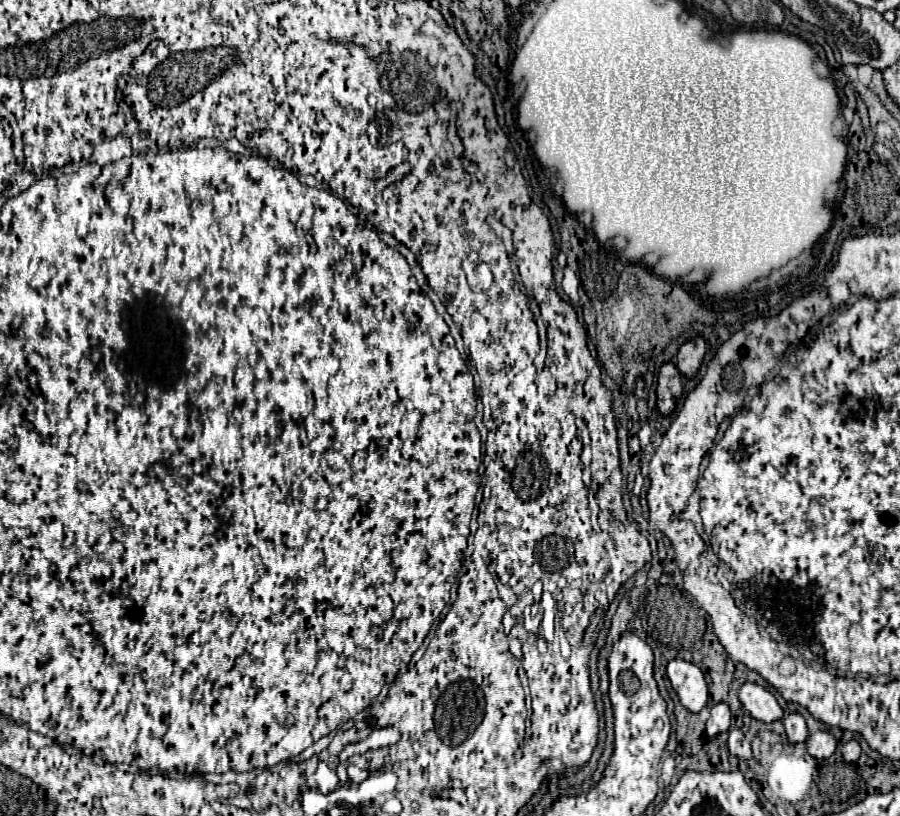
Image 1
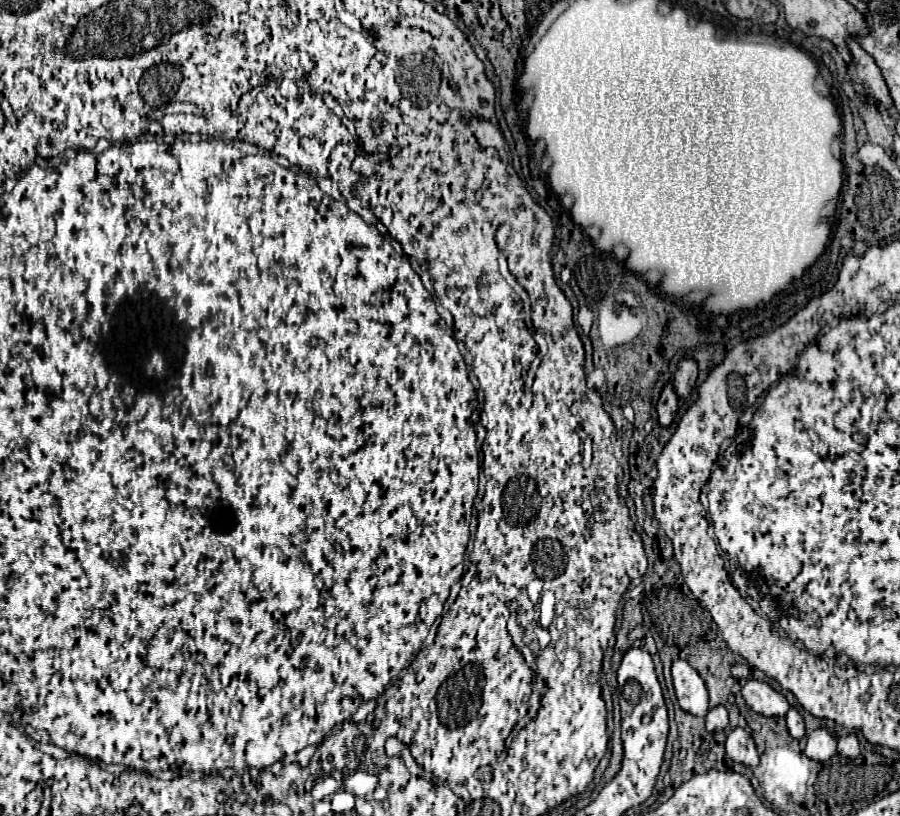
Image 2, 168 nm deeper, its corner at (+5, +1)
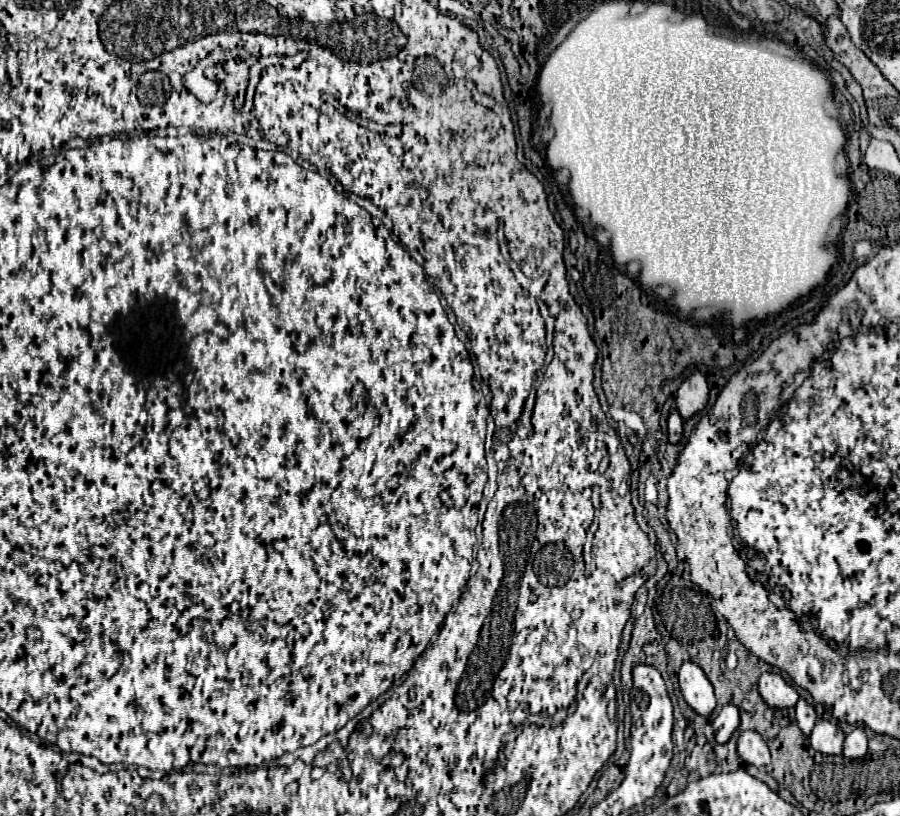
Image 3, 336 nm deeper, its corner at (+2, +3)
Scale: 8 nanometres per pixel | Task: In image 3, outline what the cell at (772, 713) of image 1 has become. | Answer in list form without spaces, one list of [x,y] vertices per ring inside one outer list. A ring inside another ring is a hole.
[[[764,673],[758,681],[758,693],[768,707],[790,709],[798,701],[798,693],[778,673]]]

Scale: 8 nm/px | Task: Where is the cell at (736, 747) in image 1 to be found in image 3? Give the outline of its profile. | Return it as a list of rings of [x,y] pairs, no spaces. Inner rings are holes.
[[[742,731],[738,737],[738,755],[744,763],[764,767],[770,763],[770,751],[766,741],[756,731]]]

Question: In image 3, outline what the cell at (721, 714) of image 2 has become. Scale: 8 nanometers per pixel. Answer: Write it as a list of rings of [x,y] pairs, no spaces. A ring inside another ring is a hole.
[[[724,705],[724,707],[720,709],[720,713],[716,715],[714,723],[712,723],[716,741],[718,741],[718,743],[726,743],[738,725],[740,725],[738,707],[734,707],[734,705]]]

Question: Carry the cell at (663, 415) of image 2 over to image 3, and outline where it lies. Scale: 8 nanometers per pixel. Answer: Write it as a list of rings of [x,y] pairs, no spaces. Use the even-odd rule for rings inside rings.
[[[672,411],[668,417],[668,441],[678,443],[682,435],[682,417],[678,411]]]

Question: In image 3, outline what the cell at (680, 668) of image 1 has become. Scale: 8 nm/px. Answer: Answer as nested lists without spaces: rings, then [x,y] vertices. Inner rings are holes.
[[[686,661],[680,671],[678,671],[678,683],[680,683],[680,691],[686,699],[686,703],[698,713],[708,717],[714,707],[716,707],[716,697],[714,697],[714,689],[712,683],[708,681],[708,677],[704,675],[704,671],[692,663]]]

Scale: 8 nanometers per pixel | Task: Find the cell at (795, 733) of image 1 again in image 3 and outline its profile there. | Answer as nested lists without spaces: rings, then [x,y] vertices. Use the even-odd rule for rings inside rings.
[[[800,699],[796,703],[796,721],[798,721],[798,727],[802,729],[802,733],[808,737],[816,723],[816,713],[814,713],[814,707],[810,707],[804,699]]]

